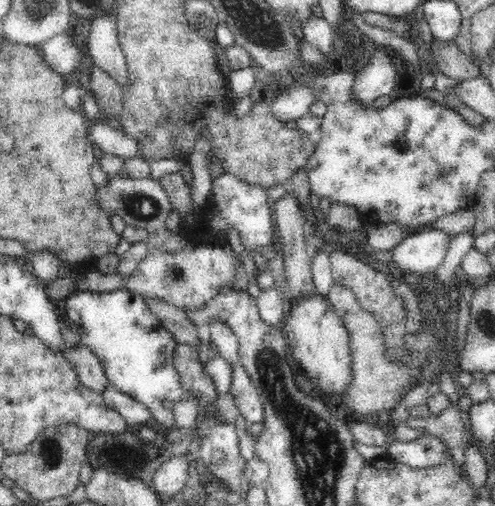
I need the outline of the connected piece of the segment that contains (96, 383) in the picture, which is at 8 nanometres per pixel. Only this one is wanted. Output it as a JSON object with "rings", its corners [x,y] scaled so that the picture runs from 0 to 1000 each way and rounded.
{"rings":[[[164,676],[137,680],[127,688],[125,702],[143,719],[160,755],[182,767],[188,775],[204,777],[218,761],[212,731],[200,713],[200,706]]]}

